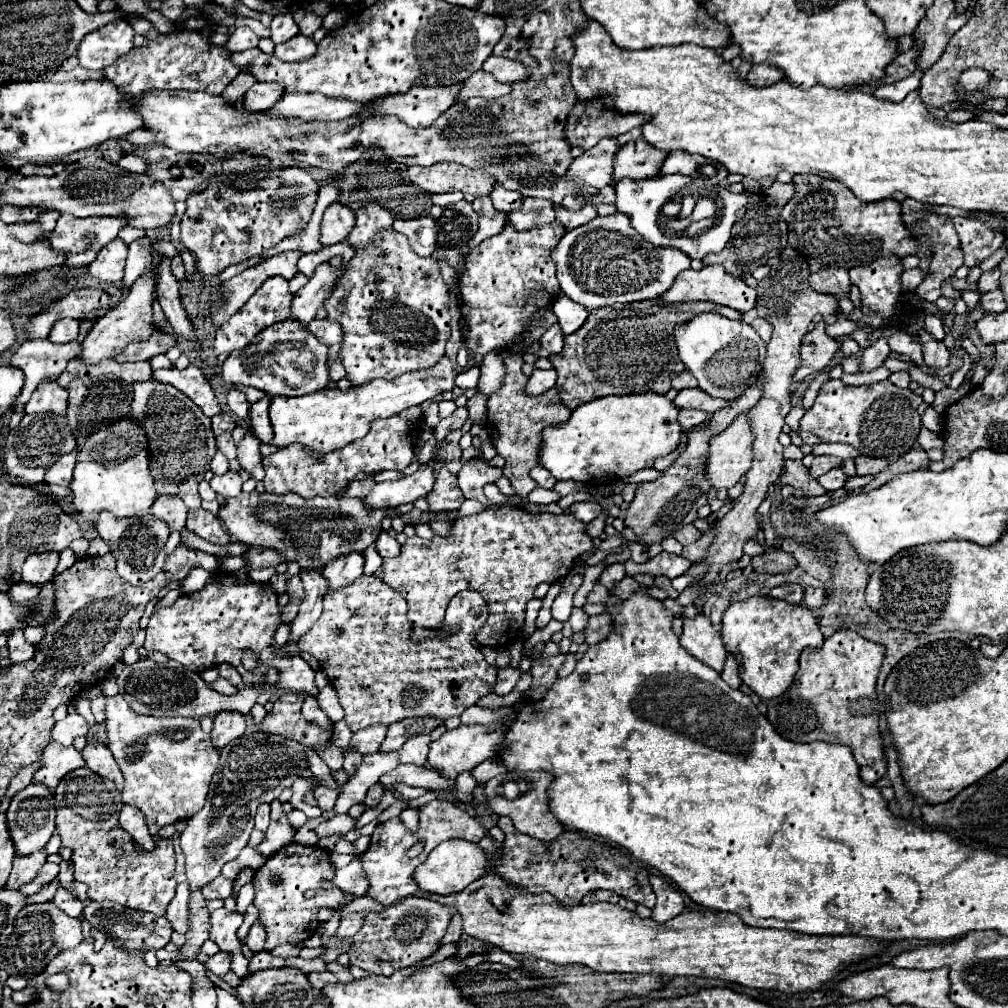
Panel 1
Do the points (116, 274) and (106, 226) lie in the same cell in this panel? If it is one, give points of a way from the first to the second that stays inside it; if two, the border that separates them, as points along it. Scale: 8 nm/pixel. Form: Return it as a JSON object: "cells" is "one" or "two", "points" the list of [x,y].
{"cells":"two","points":[[82,270],[86,265],[92,263],[104,245],[107,245],[118,236]]}

